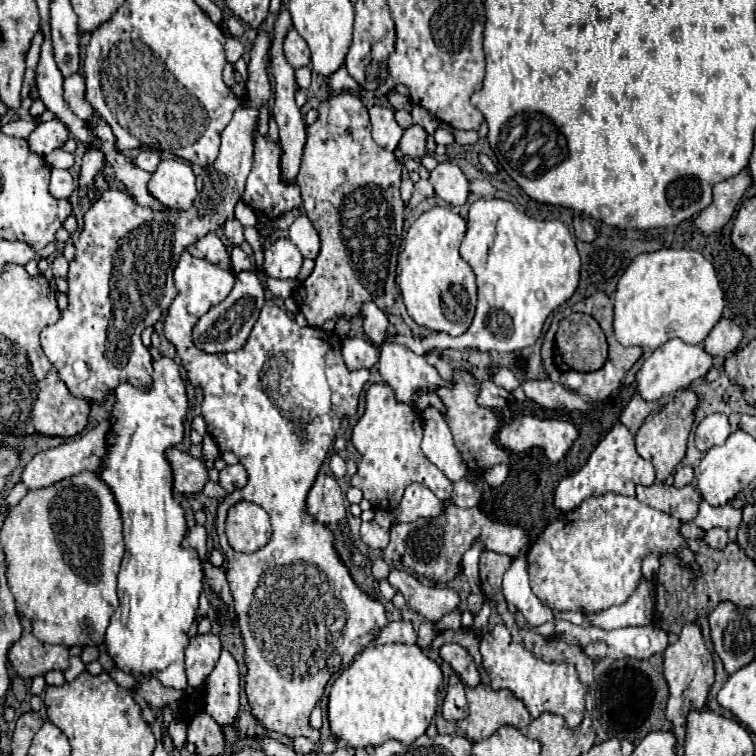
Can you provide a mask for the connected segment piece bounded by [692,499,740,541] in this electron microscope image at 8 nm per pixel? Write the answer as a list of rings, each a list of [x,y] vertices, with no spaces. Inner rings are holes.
[[[704,499],[700,501],[700,511],[694,517],[694,521],[700,529],[708,531],[714,527],[722,527],[728,531],[730,541],[736,539],[736,527],[740,525],[740,509],[734,509],[730,505],[724,507],[710,507]]]

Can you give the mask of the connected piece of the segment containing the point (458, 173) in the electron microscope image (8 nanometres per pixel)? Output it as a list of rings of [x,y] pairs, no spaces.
[[[438,163],[434,171],[430,171],[430,183],[434,187],[434,193],[450,203],[450,205],[464,205],[468,197],[468,179],[462,173],[462,169],[454,163]]]

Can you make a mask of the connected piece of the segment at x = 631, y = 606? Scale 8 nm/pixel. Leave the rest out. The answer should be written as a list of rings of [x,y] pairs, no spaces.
[[[644,579],[642,585],[628,597],[626,603],[608,607],[600,613],[592,613],[592,615],[588,615],[588,619],[592,621],[592,625],[602,627],[606,631],[630,627],[630,625],[642,627],[642,625],[652,623],[654,605],[656,605],[654,585],[652,585],[650,579]]]

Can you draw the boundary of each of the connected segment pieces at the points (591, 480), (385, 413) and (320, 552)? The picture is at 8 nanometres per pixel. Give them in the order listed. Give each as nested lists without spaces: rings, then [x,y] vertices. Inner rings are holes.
[[[616,423],[610,429],[610,433],[592,451],[588,463],[578,473],[574,473],[574,475],[570,475],[558,483],[558,487],[554,491],[554,505],[562,511],[572,511],[590,495],[602,495],[606,491],[614,491],[614,493],[634,497],[636,485],[652,485],[652,483],[654,483],[652,463],[644,461],[636,453],[634,435],[622,423]]]
[[[374,383],[366,391],[366,411],[352,427],[352,445],[362,455],[358,457],[358,471],[352,477],[352,485],[362,489],[364,499],[368,499],[374,509],[394,511],[402,499],[404,489],[410,483],[424,483],[430,491],[448,501],[452,495],[452,481],[428,461],[420,449],[422,441],[422,417],[406,403],[396,401],[394,391],[386,383]]]
[[[184,251],[174,269],[174,285],[178,289],[178,295],[172,301],[168,315],[164,319],[164,335],[176,347],[188,371],[190,383],[194,387],[200,385],[204,391],[202,417],[208,425],[208,435],[216,441],[220,451],[232,451],[248,471],[248,483],[242,489],[236,489],[230,495],[226,495],[220,501],[218,513],[216,513],[216,531],[220,537],[220,549],[228,561],[226,577],[232,589],[238,627],[240,627],[244,647],[246,647],[246,667],[248,667],[246,695],[248,695],[252,713],[262,723],[262,727],[274,733],[288,735],[288,737],[304,735],[310,741],[318,743],[320,731],[308,725],[308,717],[312,709],[316,707],[316,703],[320,701],[328,679],[332,677],[332,673],[348,665],[362,649],[372,645],[374,639],[380,635],[380,631],[388,625],[382,603],[378,603],[376,599],[370,599],[364,591],[360,591],[354,579],[350,577],[348,569],[340,561],[334,549],[332,533],[326,529],[326,525],[316,523],[316,519],[312,519],[312,515],[308,515],[306,511],[308,487],[312,487],[320,471],[320,465],[334,441],[334,435],[340,429],[342,417],[356,413],[358,395],[364,383],[368,381],[370,371],[368,369],[350,371],[342,359],[342,341],[338,335],[326,333],[316,327],[298,327],[296,321],[284,309],[274,305],[273,300],[265,301],[246,345],[240,351],[208,355],[194,347],[190,333],[196,321],[210,307],[224,301],[224,291],[230,291],[234,287],[234,275],[204,259],[196,259]],[[270,357],[276,357],[276,359],[268,363],[266,383],[268,383],[268,391],[274,389],[276,403],[280,403],[280,407],[268,397],[262,385],[264,365]],[[280,409],[288,411],[288,415],[296,415],[296,419],[310,419],[310,421],[308,423],[294,421],[286,417]],[[238,501],[254,501],[272,519],[270,541],[266,543],[266,547],[254,553],[238,553],[228,543],[224,543],[226,513],[228,513],[228,507],[236,505]],[[300,565],[312,565],[318,571],[294,571]]]

